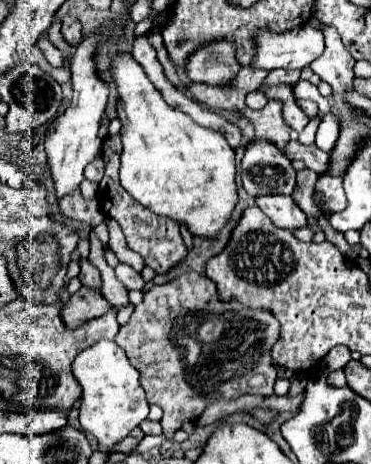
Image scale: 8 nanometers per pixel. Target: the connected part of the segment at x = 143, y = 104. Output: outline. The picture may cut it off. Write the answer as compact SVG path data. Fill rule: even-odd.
M129 52L113 54L109 72L119 92L115 108L117 118L121 120L121 140L123 140L121 186L151 212L173 218L177 222L185 222L189 232L193 234L213 238L223 228L237 202L235 152L231 150L223 134L213 132L211 128L203 128L181 110L171 108L163 100L161 92L149 82L147 74L143 72L143 66Z

